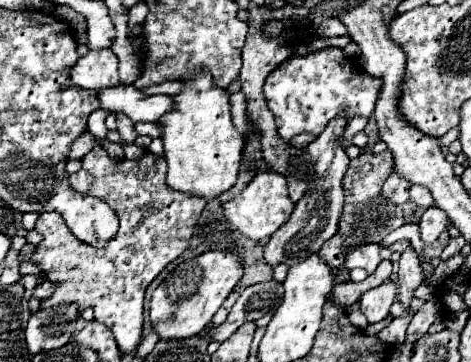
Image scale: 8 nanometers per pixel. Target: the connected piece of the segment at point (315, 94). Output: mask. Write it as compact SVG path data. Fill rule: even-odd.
M323 48L309 56L291 56L279 68L275 68L265 80L265 100L275 116L279 136L289 142L295 134L311 132L319 136L327 122L339 112L347 112L349 118L373 114L381 80L365 72L345 72L345 54L341 48Z

